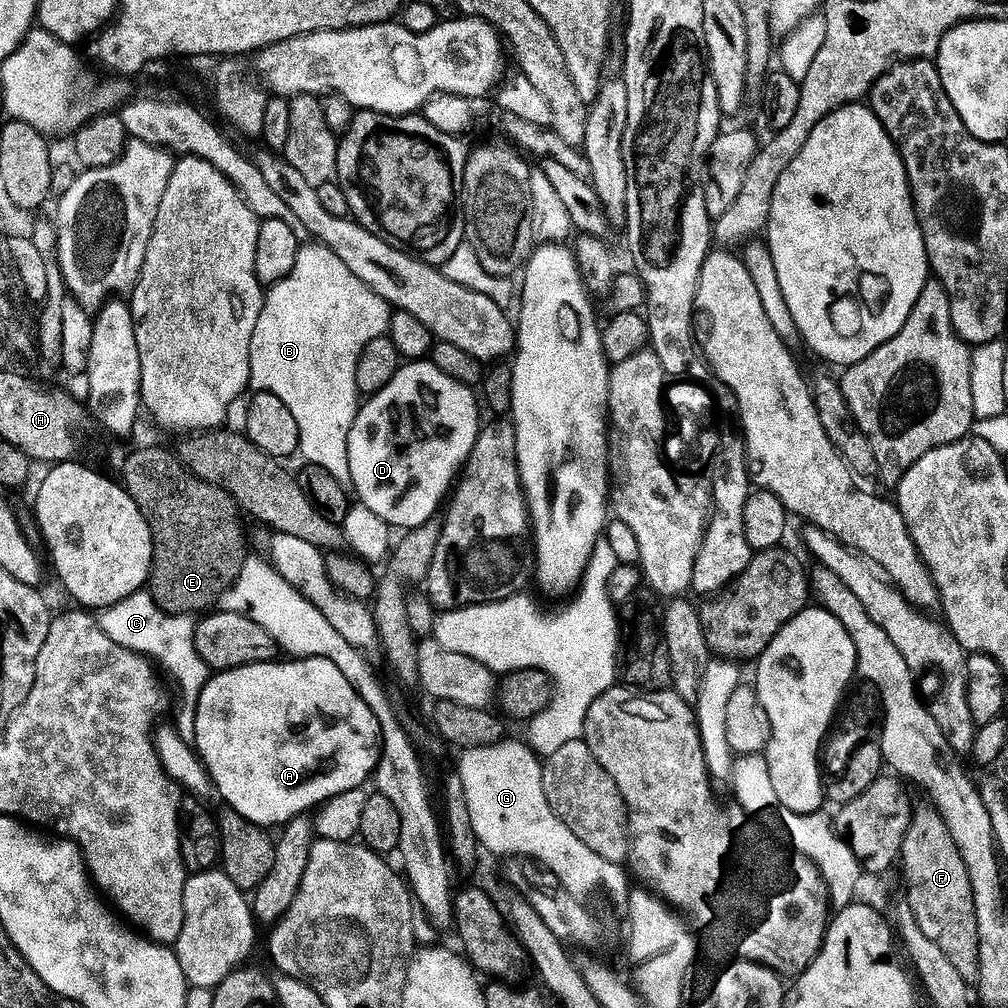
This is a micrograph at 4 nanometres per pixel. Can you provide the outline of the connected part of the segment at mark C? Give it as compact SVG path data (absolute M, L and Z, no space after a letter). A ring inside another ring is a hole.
M141 590L124 599L121 603L105 609L98 618L98 623L103 632L118 645L147 657L157 665L162 664L178 681L180 686L180 706L176 712L175 730L178 732L181 740L186 744L195 745L197 740L197 703L199 702L202 690L205 689L212 677L212 669L208 663L201 658L196 650L196 625L195 619L188 614L169 613L155 602L155 597L151 591Z

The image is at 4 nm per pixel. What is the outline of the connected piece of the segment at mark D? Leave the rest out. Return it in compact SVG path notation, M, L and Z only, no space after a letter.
M405 363L381 392L367 397L360 405L348 439L351 487L356 488L355 499L374 510L374 514L393 530L417 528L437 515L440 503L442 508L471 458L482 429L482 404L477 393L475 396L462 381L447 376L438 365L428 363Z

